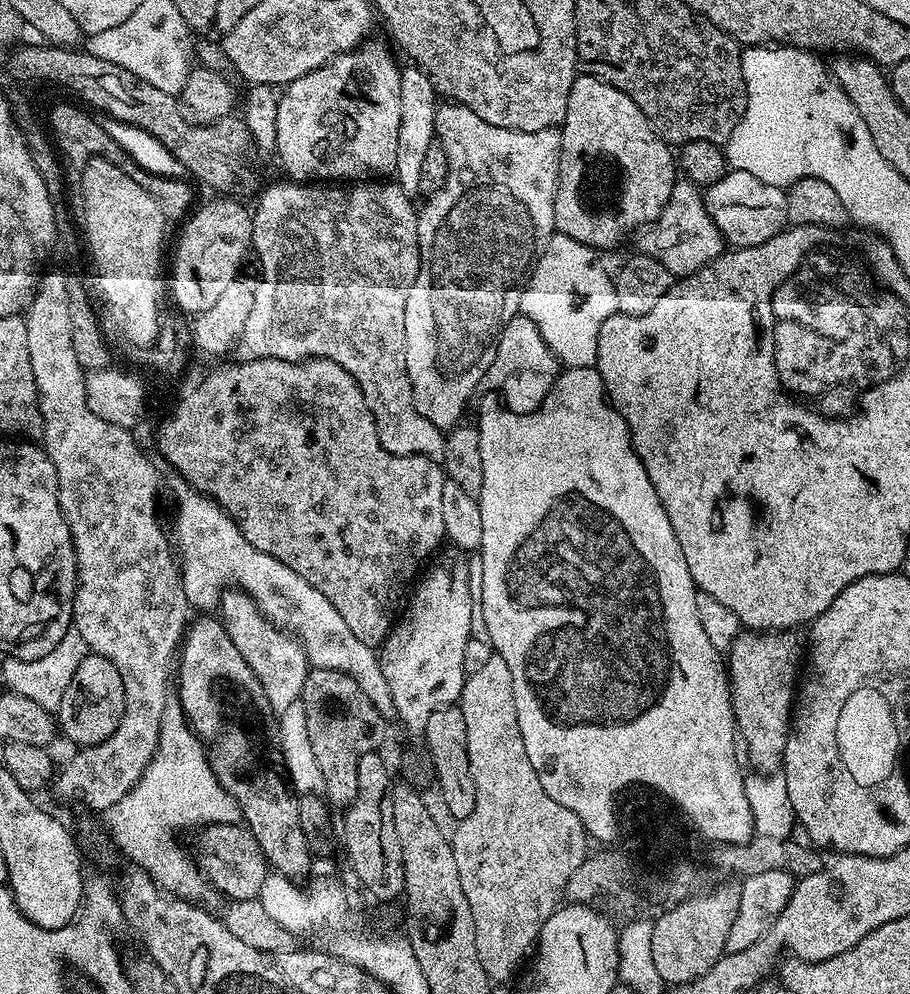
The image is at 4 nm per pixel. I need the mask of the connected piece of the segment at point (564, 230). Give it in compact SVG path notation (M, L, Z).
M587 74L577 75L575 82L570 86L570 98L566 102L566 118L560 132L560 181L556 187L556 197L554 198L554 222L556 223L556 232L562 236L574 238L574 242L582 242L586 246L597 250L604 248L616 248L628 235L639 233L657 220L662 214L662 210L670 202L670 194L674 190L678 179L678 164L674 159L673 149L664 143L664 139L652 129L650 122L634 106L634 102L622 90L610 86L604 80L599 80L596 76Z

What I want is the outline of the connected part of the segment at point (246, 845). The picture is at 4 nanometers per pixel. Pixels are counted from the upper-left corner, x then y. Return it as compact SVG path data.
M240 822L205 824L195 836L194 859L211 887L213 884L222 895L228 896L229 901L254 899L261 895L260 891L268 880L270 865L247 826Z

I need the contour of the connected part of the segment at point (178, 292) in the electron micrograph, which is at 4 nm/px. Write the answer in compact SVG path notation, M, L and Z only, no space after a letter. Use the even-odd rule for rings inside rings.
M212 200L195 209L183 221L176 257L172 260L172 300L184 312L195 314L210 310L210 305L226 291L226 286L241 275L246 257L252 248L252 212L236 200Z

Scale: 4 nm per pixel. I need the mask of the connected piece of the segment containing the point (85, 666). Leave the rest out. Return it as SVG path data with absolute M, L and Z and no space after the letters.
M95 654L82 658L82 662L78 662L78 670L74 670L74 678L70 678L70 686L66 686L66 694L58 709L58 726L62 736L73 740L76 746L97 744L118 730L123 713L122 674L118 674L114 662Z

